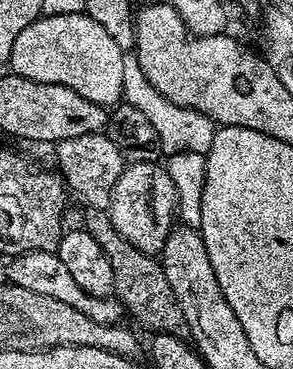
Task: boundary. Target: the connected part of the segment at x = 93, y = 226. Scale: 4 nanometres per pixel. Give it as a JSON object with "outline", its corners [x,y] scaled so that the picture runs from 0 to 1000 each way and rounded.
{"outline":[[[287,561],[280,569],[280,618],[300,626],[314,648],[355,675],[355,691],[379,715],[386,797],[413,818],[420,840],[505,902],[560,902],[601,908],[604,916],[645,921],[648,889],[611,816],[587,789],[587,772],[560,740],[549,710],[522,691],[478,680],[451,659],[423,648],[379,599],[365,569],[328,561]]]}

